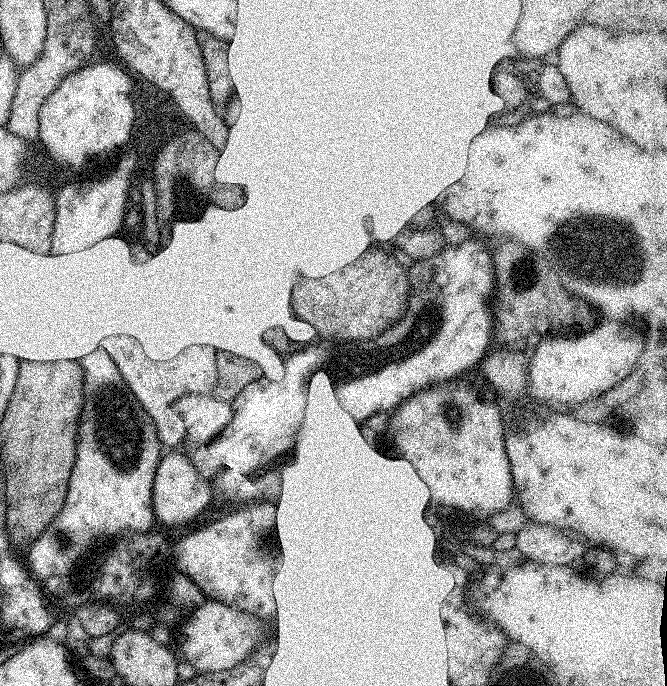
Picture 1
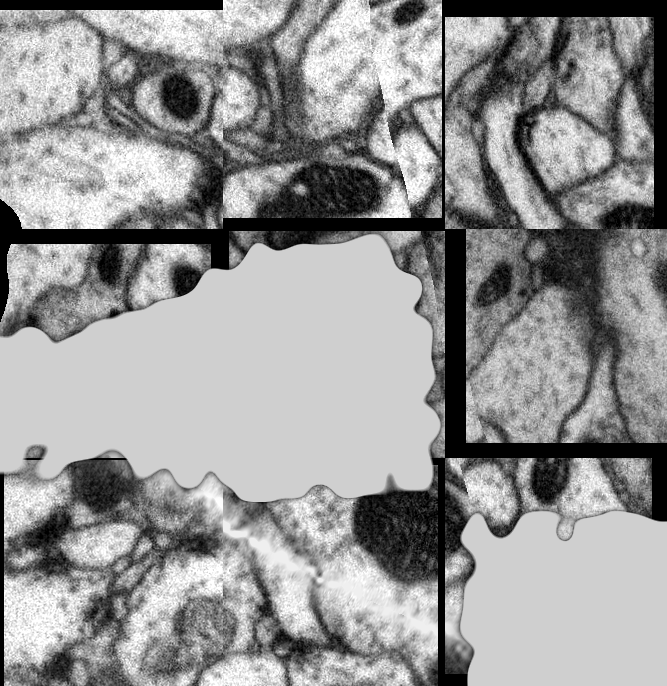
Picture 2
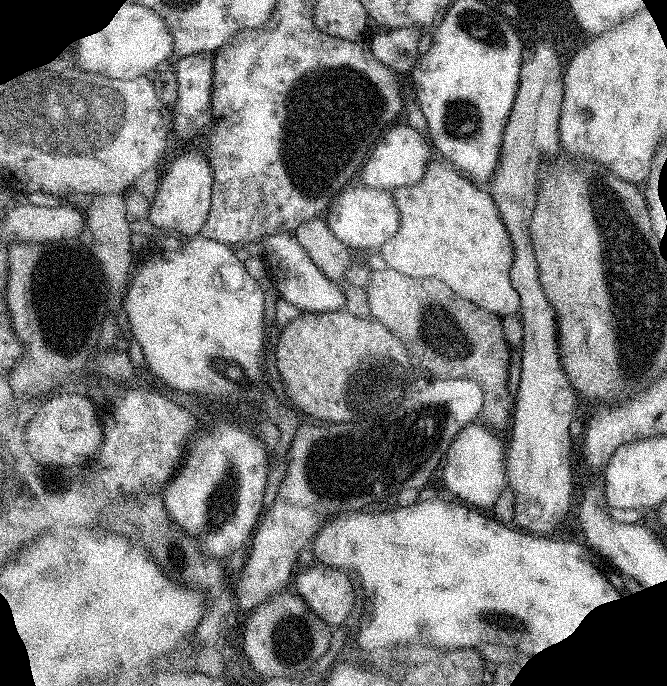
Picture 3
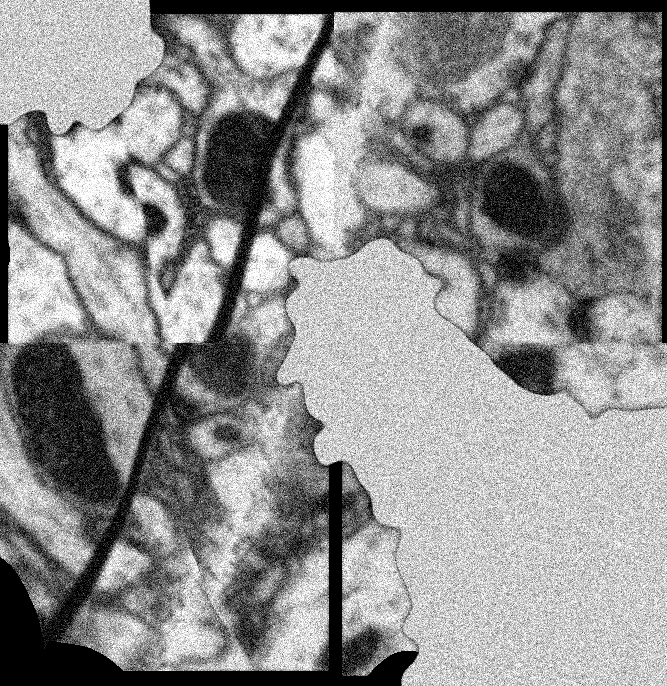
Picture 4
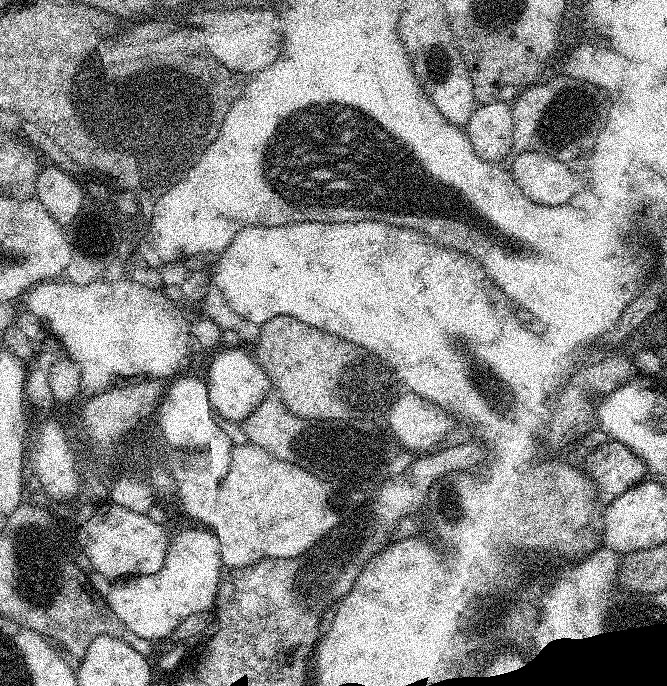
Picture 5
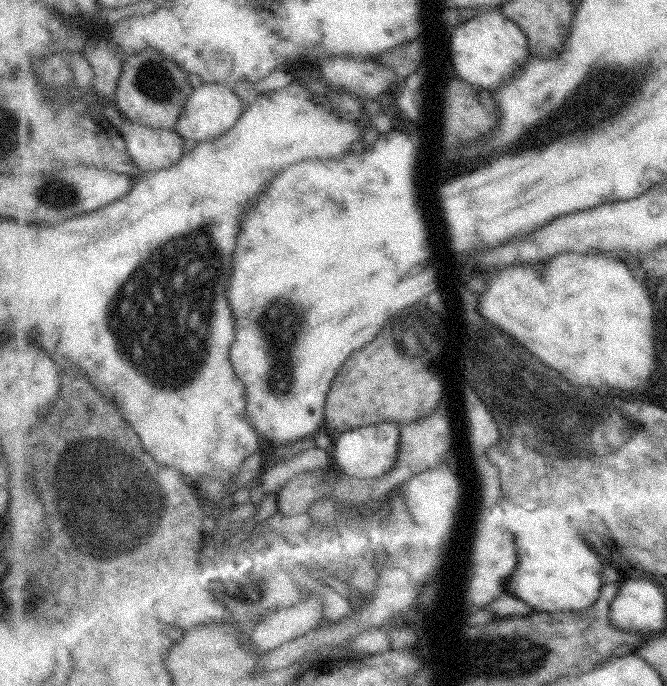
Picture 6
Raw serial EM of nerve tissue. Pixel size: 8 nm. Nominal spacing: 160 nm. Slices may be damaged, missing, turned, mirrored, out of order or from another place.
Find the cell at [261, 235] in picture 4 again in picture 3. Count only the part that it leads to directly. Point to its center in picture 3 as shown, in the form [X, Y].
[363, 217]

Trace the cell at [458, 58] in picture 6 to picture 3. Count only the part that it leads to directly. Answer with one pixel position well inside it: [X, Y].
[646, 471]

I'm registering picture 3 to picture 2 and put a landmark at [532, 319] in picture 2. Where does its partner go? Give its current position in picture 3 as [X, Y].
[497, 302]

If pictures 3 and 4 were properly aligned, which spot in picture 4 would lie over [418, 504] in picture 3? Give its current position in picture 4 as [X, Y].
[324, 534]

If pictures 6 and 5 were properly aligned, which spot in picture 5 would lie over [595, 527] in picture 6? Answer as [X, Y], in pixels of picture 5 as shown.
[196, 632]

